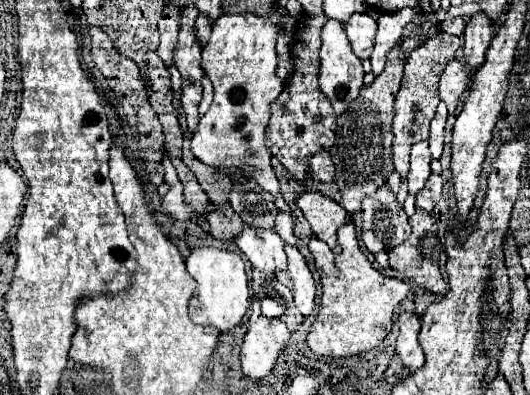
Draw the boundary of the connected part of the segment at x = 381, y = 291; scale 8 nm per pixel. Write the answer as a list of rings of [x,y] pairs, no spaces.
[[[353,223],[341,225],[337,235],[343,249],[341,253],[333,253],[329,245],[319,239],[309,241],[323,295],[317,319],[307,333],[307,345],[315,355],[330,359],[359,355],[377,347],[391,333],[393,311],[409,293],[409,285],[403,279],[387,277],[369,263],[359,249]]]

